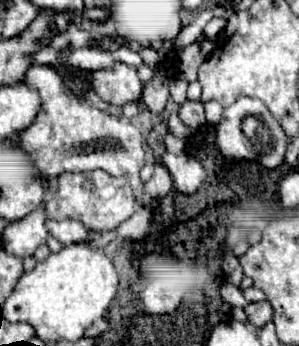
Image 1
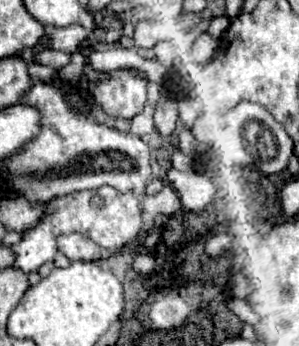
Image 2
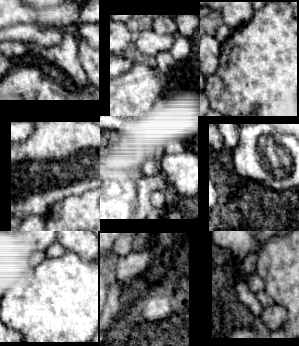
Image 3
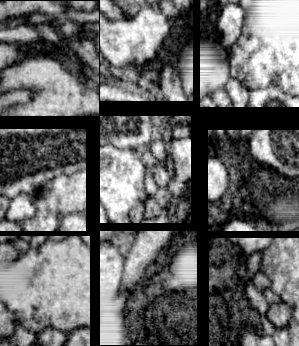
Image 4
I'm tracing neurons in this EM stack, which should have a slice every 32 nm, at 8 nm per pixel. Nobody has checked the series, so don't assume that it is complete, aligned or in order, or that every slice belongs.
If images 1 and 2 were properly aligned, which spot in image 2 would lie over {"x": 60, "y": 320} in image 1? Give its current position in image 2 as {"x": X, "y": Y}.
{"x": 67, "y": 336}

